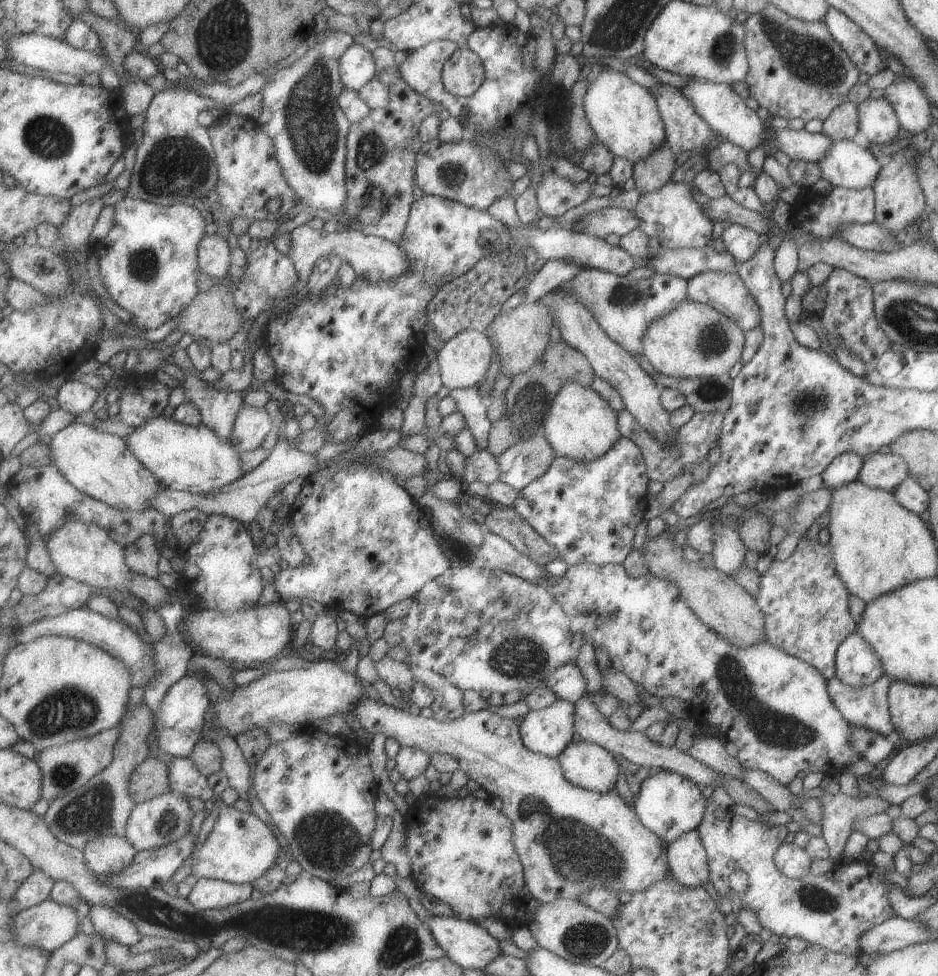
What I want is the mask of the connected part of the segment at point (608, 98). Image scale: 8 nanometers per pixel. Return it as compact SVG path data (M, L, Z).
M610 67L599 69L599 72L591 77L591 84L585 90L583 102L585 104L585 116L591 130L593 130L597 141L608 148L612 157L625 158L625 160L629 160L631 164L635 165L635 162L649 157L649 154L657 146L664 144L665 130L663 122L659 118L659 112L657 112L655 98L653 98L649 90L632 82L622 72L616 72Z

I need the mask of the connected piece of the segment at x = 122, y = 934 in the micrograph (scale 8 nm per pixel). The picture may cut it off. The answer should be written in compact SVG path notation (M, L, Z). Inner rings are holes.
M91 906L90 920L96 933L101 934L107 941L119 942L129 947L143 938L131 920L109 906Z

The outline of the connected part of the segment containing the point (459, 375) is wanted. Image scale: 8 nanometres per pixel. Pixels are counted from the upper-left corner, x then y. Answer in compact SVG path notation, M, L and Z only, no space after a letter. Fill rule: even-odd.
M465 330L439 351L444 386L453 389L479 386L493 364L492 339L477 330Z

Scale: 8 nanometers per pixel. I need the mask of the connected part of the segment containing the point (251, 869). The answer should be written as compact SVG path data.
M223 806L219 820L207 840L195 850L191 858L191 876L197 878L219 879L229 883L255 883L263 874L268 874L279 863L281 846L273 830L255 814L239 812L237 808Z

